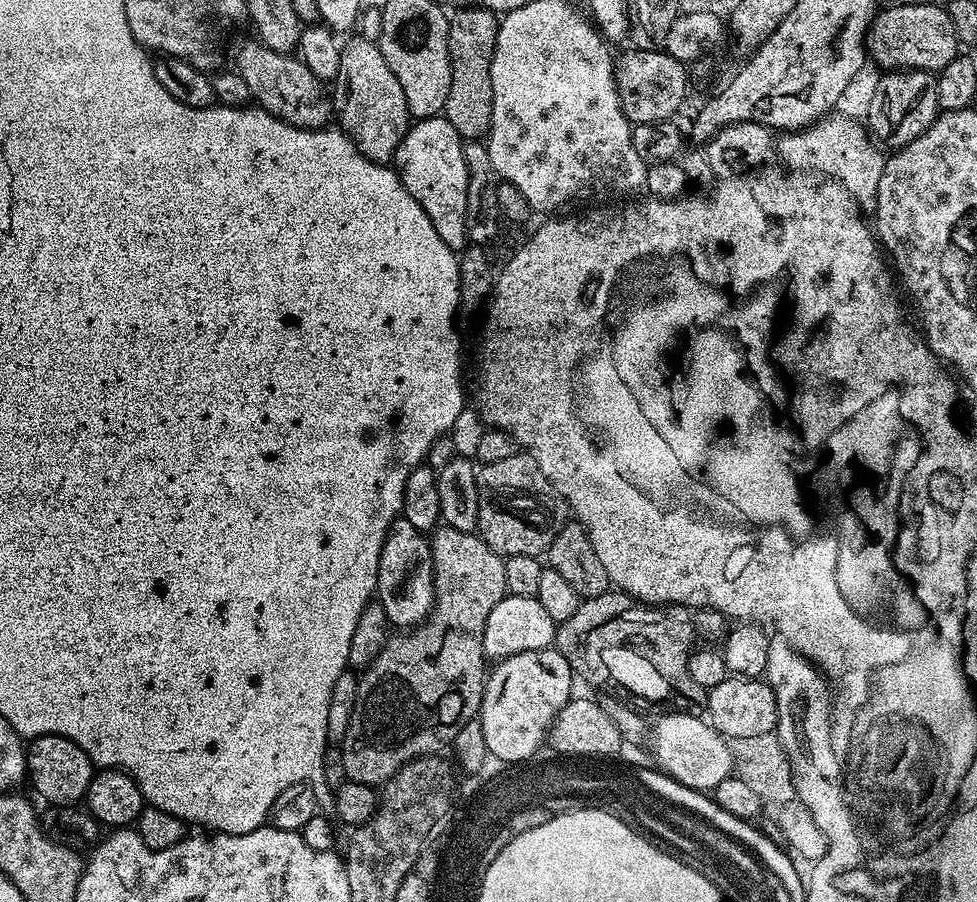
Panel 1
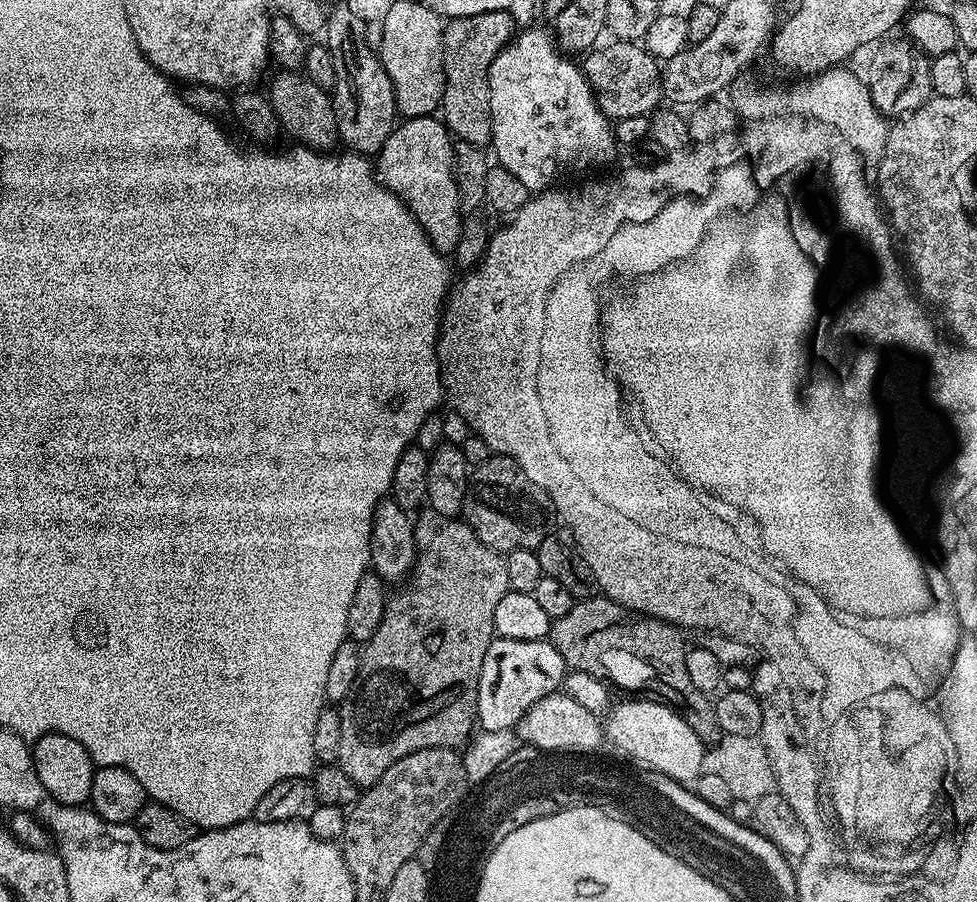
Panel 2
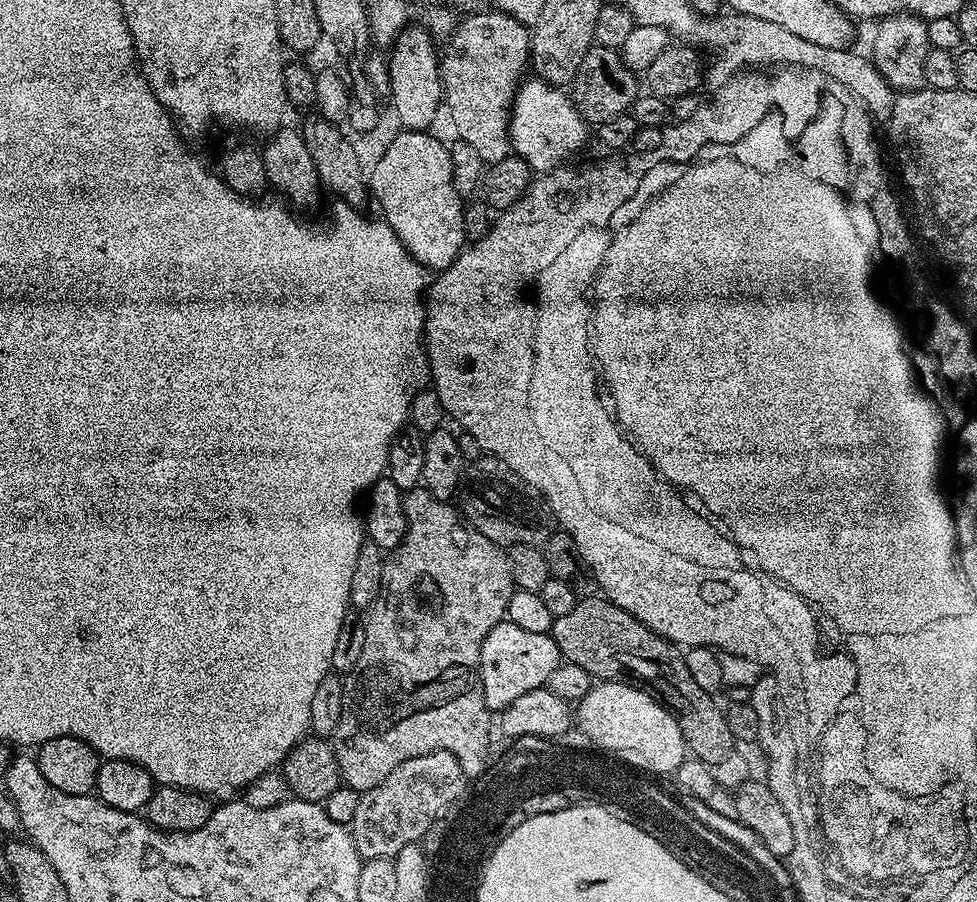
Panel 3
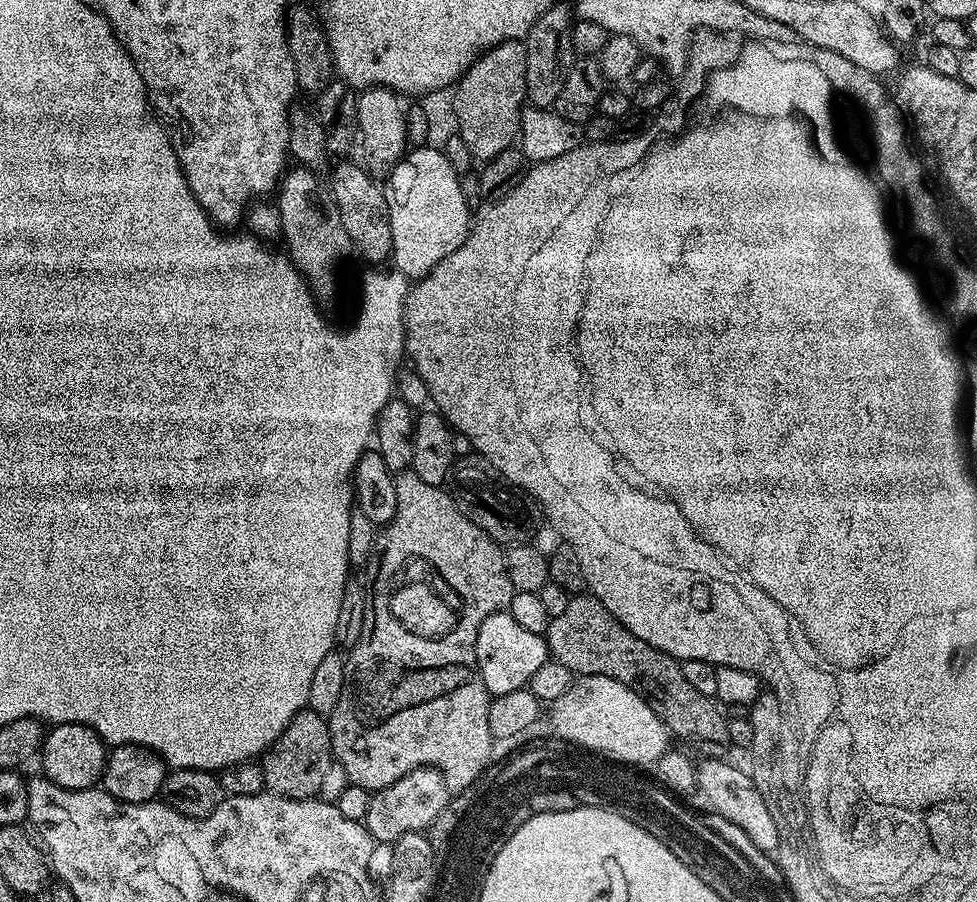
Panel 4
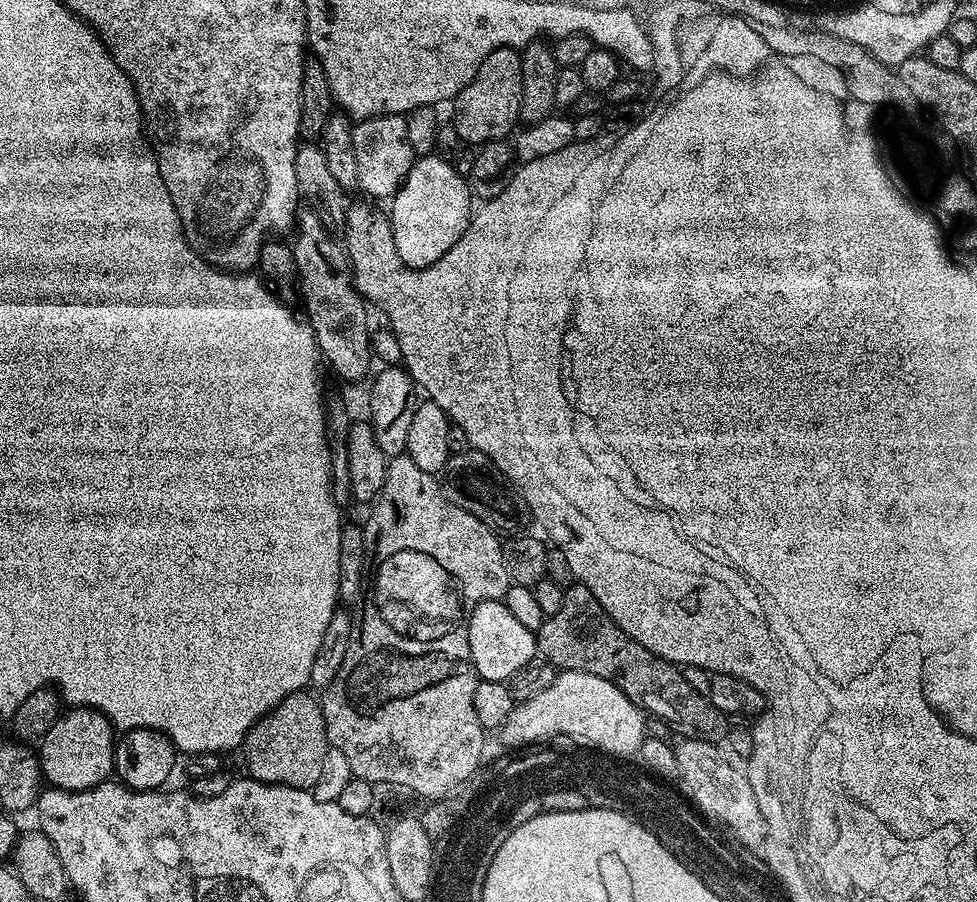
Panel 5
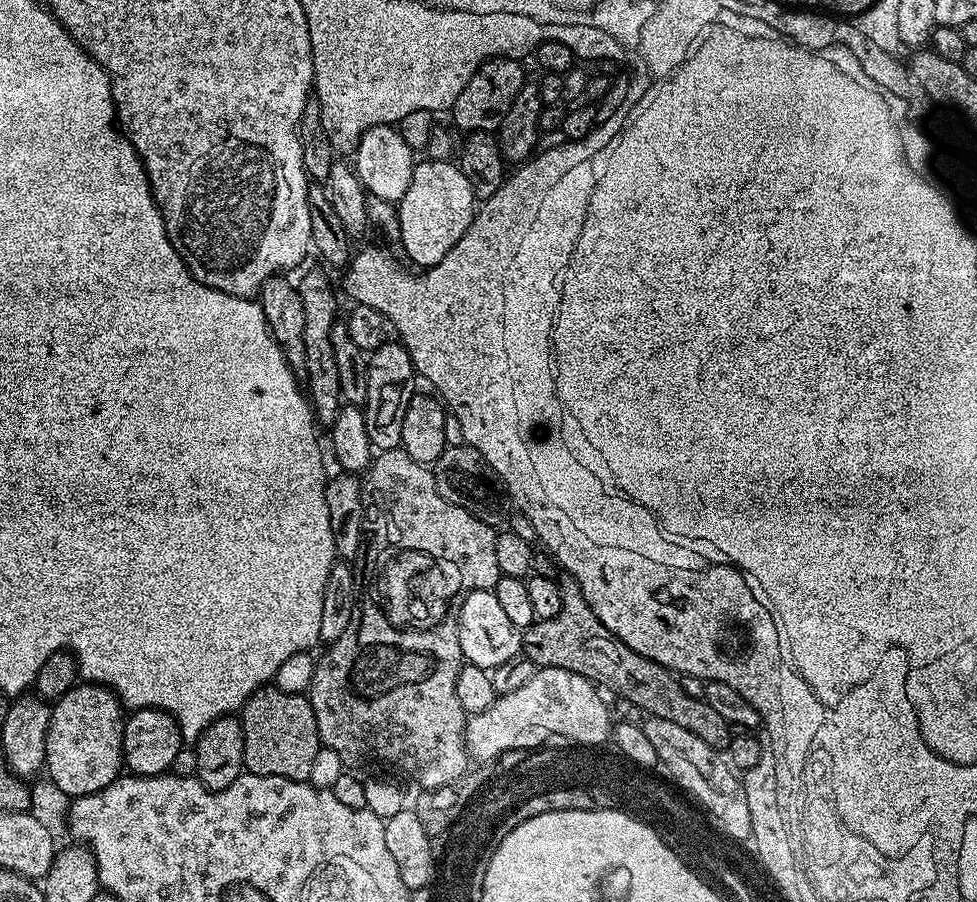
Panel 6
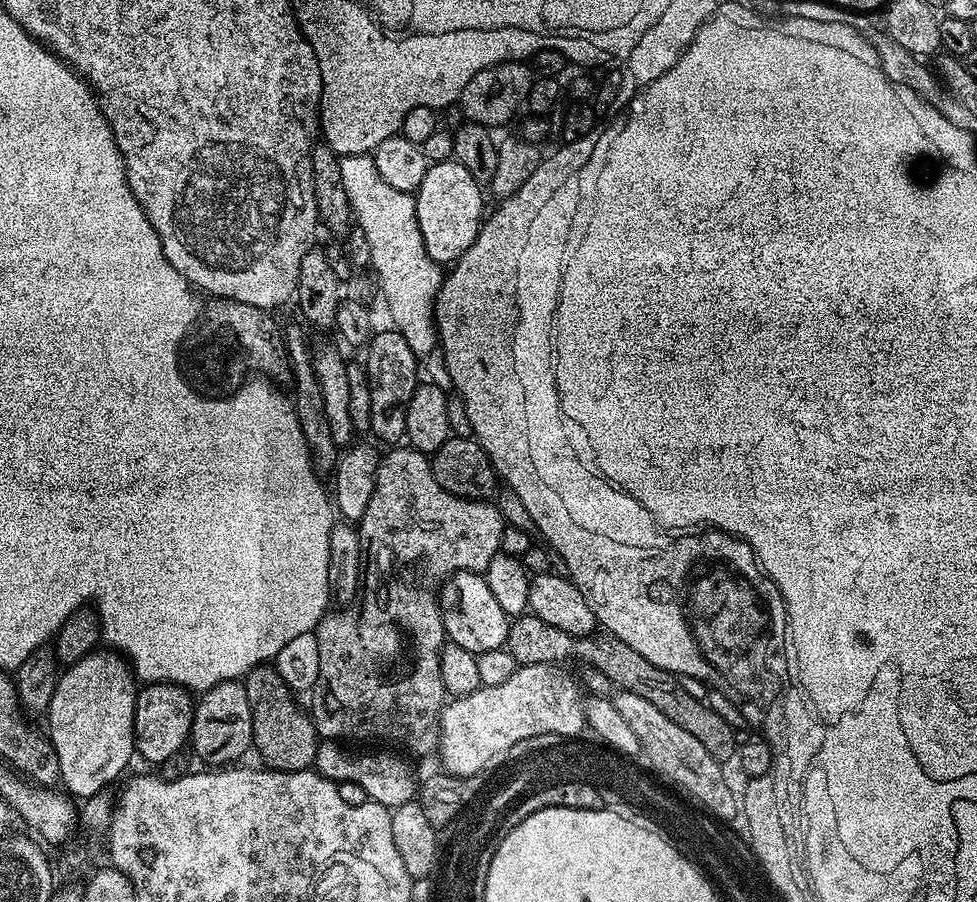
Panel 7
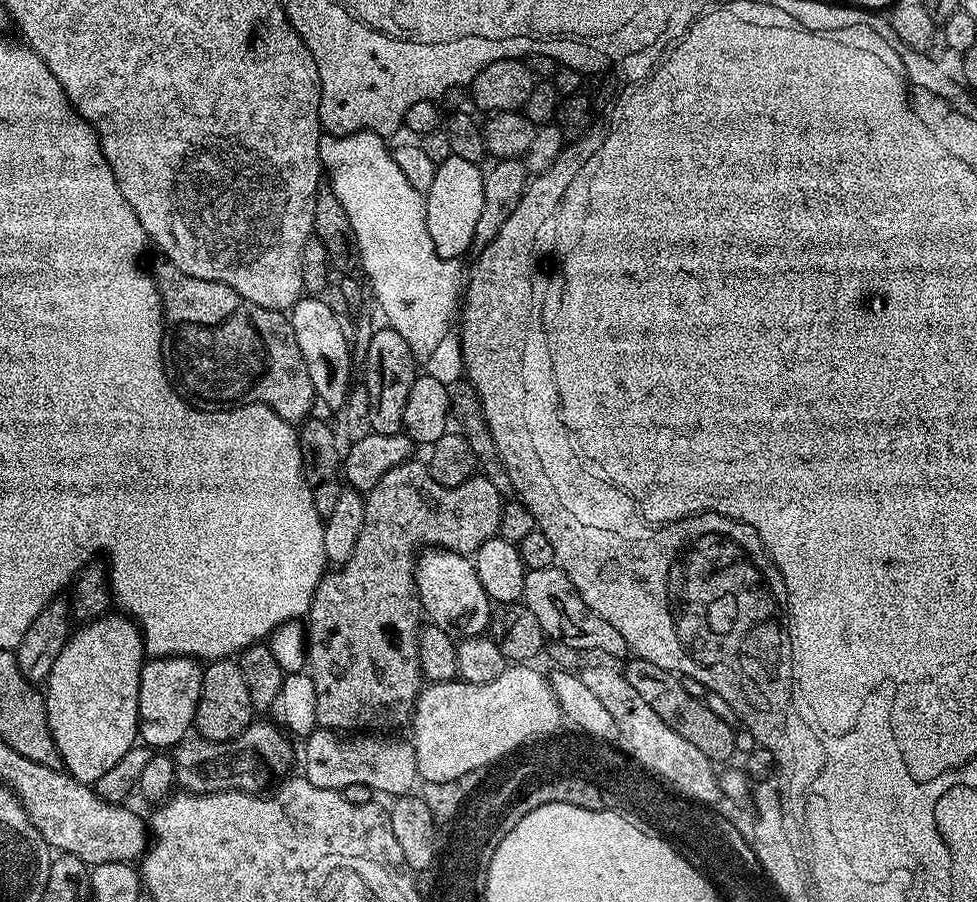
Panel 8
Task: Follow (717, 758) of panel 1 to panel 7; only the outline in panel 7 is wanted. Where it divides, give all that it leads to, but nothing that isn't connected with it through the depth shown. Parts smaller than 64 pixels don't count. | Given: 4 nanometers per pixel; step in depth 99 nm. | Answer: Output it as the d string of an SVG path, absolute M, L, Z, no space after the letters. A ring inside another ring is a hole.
M521 664L506 682L498 686L481 686L469 696L449 699L440 711L440 738L438 741L439 766L450 776L474 776L483 771L488 760L497 752L503 752L509 744L516 743L520 736L536 735L538 732L577 732L586 728L586 700L580 697L580 688L564 673L563 667L555 664Z

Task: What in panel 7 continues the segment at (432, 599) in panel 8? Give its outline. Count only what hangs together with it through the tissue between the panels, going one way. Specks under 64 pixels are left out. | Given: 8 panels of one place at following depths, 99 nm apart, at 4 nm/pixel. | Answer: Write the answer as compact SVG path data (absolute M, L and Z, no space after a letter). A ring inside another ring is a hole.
M454 572L441 583L438 589L438 599L440 601L440 617L444 623L444 635L449 641L462 650L470 650L474 654L498 650L508 643L508 625L510 618L498 606L494 599L494 594L490 594L490 586L486 586L483 575L479 572Z

